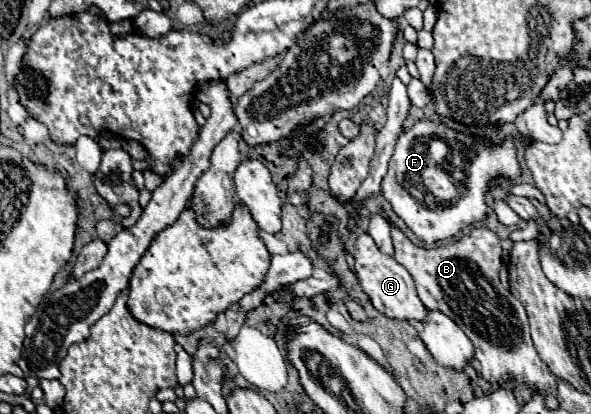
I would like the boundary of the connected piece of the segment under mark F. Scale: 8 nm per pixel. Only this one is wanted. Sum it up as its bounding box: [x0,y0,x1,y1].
[381,119,527,245]

